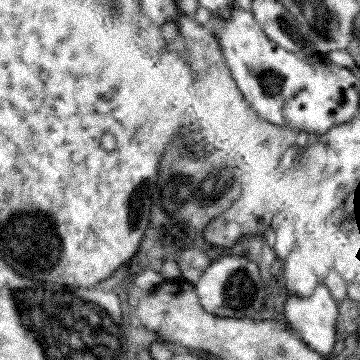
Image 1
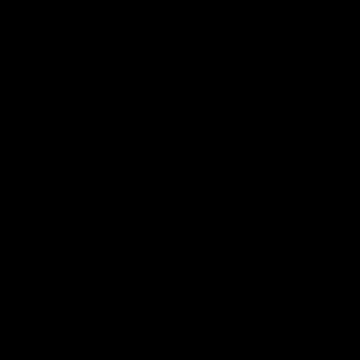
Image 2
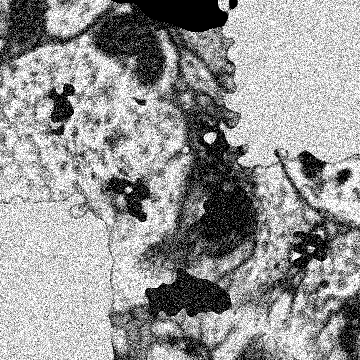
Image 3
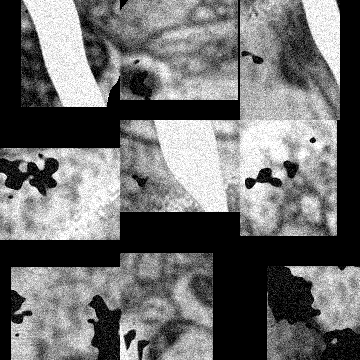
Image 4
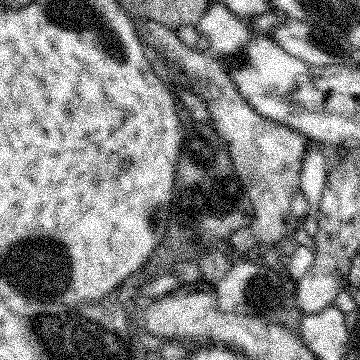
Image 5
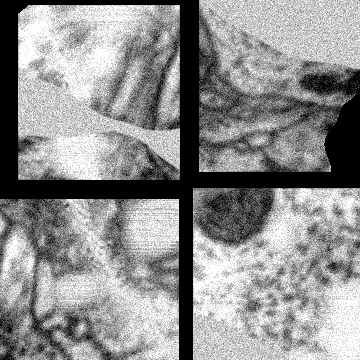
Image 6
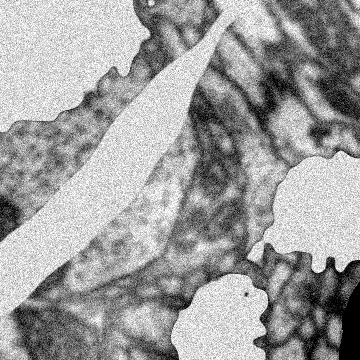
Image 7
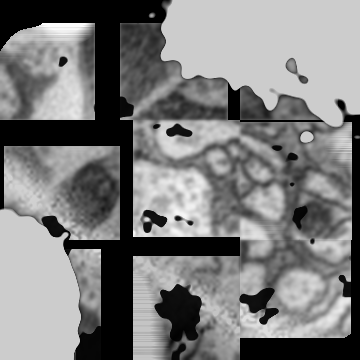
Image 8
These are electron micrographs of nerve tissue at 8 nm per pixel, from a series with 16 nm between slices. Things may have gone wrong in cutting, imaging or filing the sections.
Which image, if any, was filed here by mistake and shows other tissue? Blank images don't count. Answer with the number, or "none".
8

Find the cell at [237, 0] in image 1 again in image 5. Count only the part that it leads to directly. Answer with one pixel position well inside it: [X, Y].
[263, 22]

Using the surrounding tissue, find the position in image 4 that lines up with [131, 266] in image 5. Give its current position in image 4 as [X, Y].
[327, 119]

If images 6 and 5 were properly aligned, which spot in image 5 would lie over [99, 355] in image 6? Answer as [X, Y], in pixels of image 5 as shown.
[307, 153]

